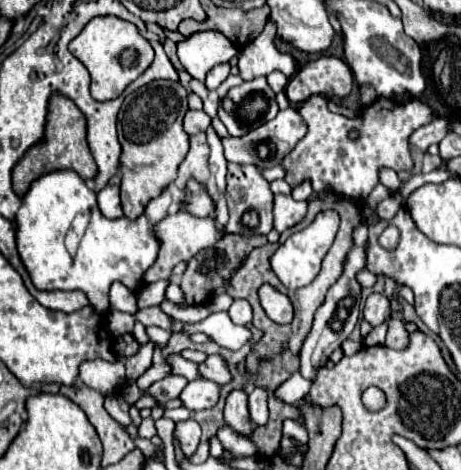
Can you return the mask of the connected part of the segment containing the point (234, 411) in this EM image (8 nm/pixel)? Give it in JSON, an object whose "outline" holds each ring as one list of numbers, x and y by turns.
{"outline":[[233,389,227,399,225,399,225,423,233,427,239,435,251,435,253,431,253,421,249,417,249,407,247,407,247,393,243,389]]}

